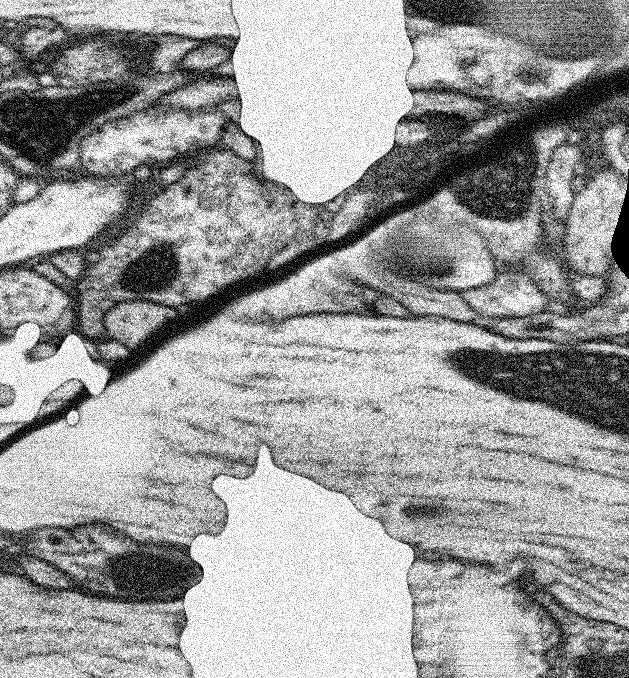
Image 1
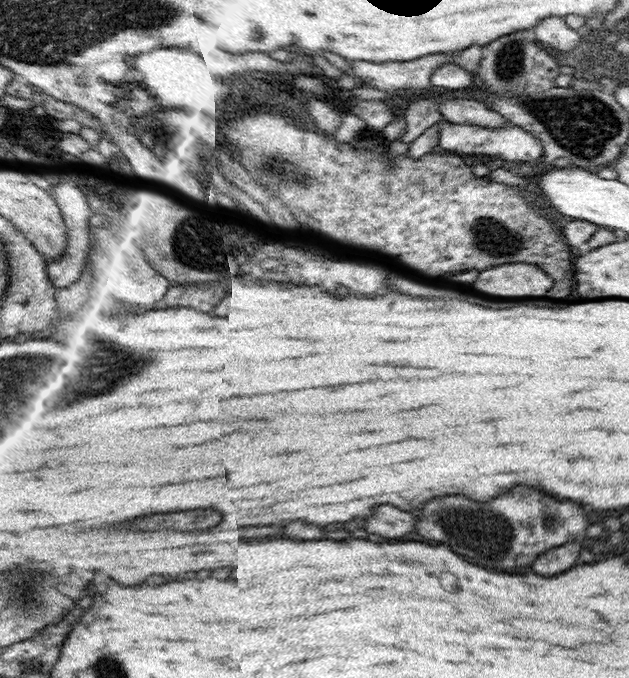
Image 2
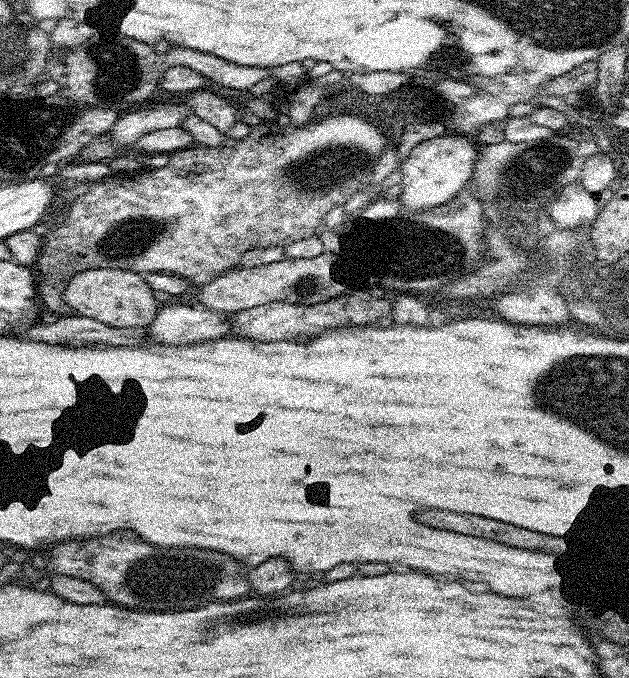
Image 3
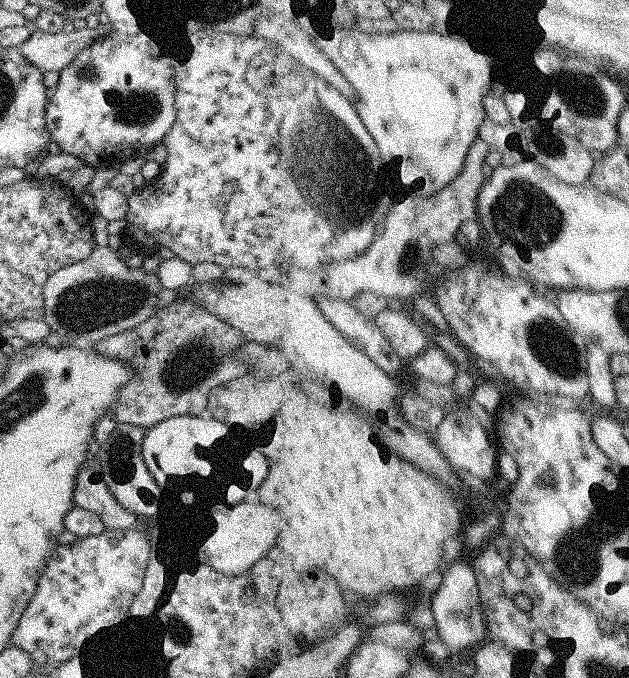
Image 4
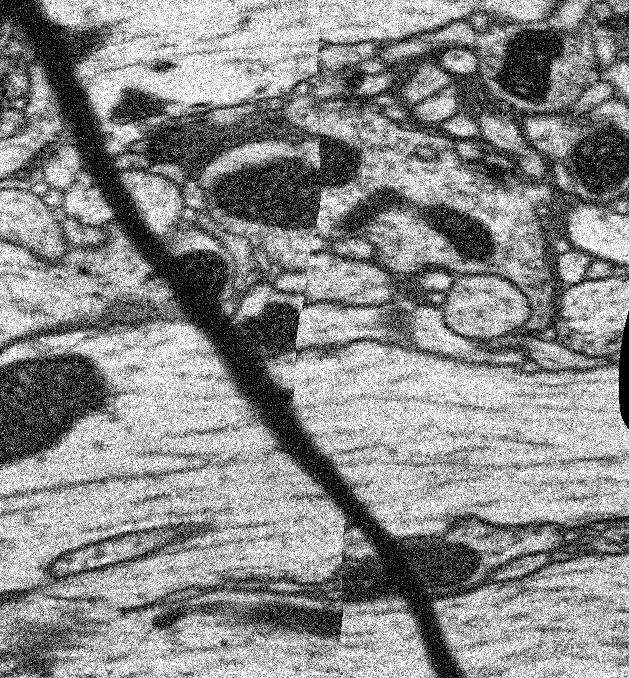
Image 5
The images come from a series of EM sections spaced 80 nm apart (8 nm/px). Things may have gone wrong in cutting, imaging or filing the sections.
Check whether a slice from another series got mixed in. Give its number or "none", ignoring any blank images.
4

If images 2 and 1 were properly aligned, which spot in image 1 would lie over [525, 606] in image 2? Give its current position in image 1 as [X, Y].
[83, 621]

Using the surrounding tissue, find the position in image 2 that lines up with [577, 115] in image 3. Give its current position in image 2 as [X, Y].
[40, 135]

